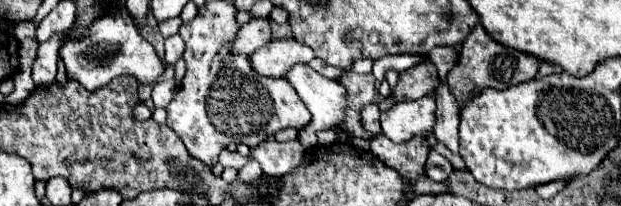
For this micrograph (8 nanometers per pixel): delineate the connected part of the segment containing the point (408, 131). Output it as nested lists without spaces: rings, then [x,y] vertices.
[[[430,95],[416,101],[396,103],[388,111],[382,111],[382,133],[396,143],[416,135],[428,135],[436,121],[434,113],[436,103]]]

